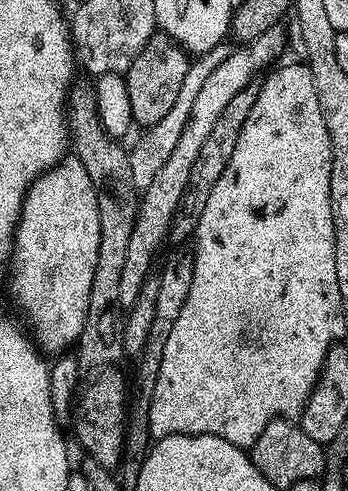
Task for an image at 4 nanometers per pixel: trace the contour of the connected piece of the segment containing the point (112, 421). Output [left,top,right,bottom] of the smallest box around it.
[71,366,127,470]

